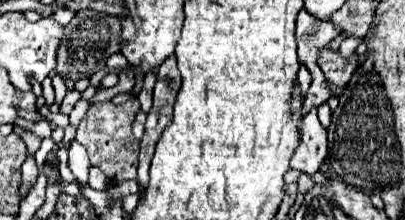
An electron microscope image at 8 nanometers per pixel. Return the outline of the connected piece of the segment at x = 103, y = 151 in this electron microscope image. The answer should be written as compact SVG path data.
M133 98L125 104L113 104L113 102L95 102L91 104L89 112L81 120L77 128L75 140L87 148L89 160L93 166L99 166L101 172L111 182L121 180L135 180L139 162L140 141L131 132L131 124L139 112L139 100Z

